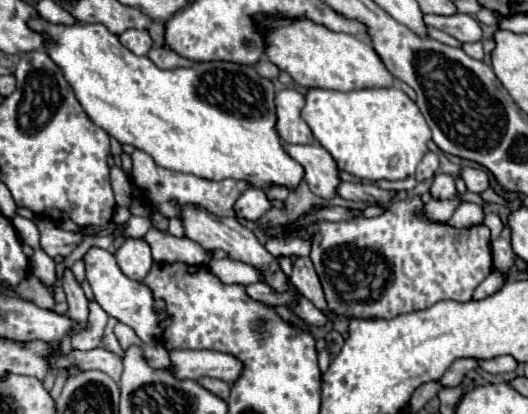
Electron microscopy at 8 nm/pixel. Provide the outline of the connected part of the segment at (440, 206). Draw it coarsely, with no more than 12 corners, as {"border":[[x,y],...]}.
{"border":[[460,193],[452,199],[432,199],[426,203],[430,219],[446,223],[462,203]]}

